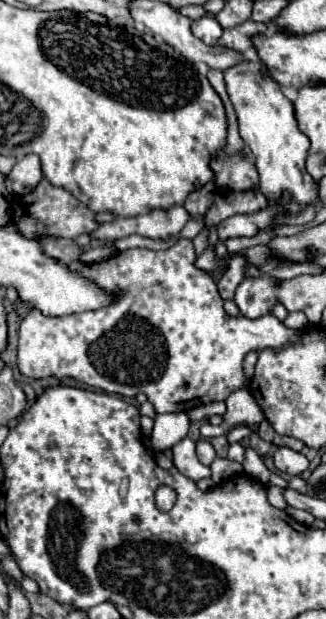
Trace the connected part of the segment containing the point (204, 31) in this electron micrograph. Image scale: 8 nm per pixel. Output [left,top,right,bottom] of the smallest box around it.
[191,16,223,46]

